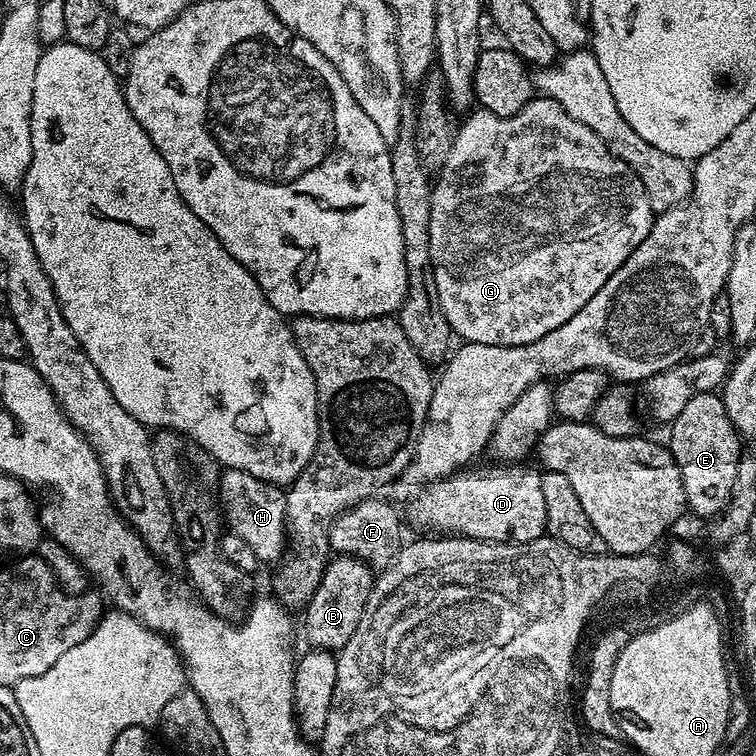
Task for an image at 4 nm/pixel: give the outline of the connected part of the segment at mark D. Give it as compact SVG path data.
M512 462L507 466L496 466L500 468L492 468L489 472L468 472L472 470L461 470L452 473L445 480L436 480L429 488L424 488L422 494L418 494L407 505L406 520L409 525L412 524L417 528L420 534L451 534L456 538L471 538L473 540L488 540L492 544L525 544L526 542L534 542L539 536L545 535L548 531L548 523L546 522L546 493L542 490L542 475L539 471L535 472L532 468L523 468L525 465L520 462Z

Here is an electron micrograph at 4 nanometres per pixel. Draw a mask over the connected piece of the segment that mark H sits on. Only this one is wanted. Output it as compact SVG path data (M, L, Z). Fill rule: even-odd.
M224 468L220 473L220 502L227 527L248 543L261 562L272 566L285 555L289 543L288 514L286 492L281 485L254 478L254 474L246 474L246 470Z

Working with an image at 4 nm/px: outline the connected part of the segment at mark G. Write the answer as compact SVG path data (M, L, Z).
M533 98L513 116L490 114L490 110L481 107L465 116L468 117L465 120L463 117L456 129L450 158L446 158L432 186L430 258L434 266L434 282L438 286L438 302L442 306L442 314L446 314L446 322L461 341L490 346L522 346L542 338L542 334L550 334L550 330L558 330L562 322L570 322L570 318L574 318L574 314L578 314L578 310L582 310L582 306L586 306L586 302L590 302L590 298L606 286L610 274L614 274L614 270L618 270L618 266L622 266L622 262L626 262L626 258L630 258L632 251L650 234L654 213L636 171L619 160L602 142L602 138L590 130L590 126L572 118L562 106L558 106L558 102Z

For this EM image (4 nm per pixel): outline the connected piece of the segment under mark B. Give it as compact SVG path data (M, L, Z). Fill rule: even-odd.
M340 554L329 563L318 590L303 613L304 632L313 649L339 650L346 646L346 642L350 642L354 630L358 630L358 622L362 622L373 583L373 569L356 556Z

